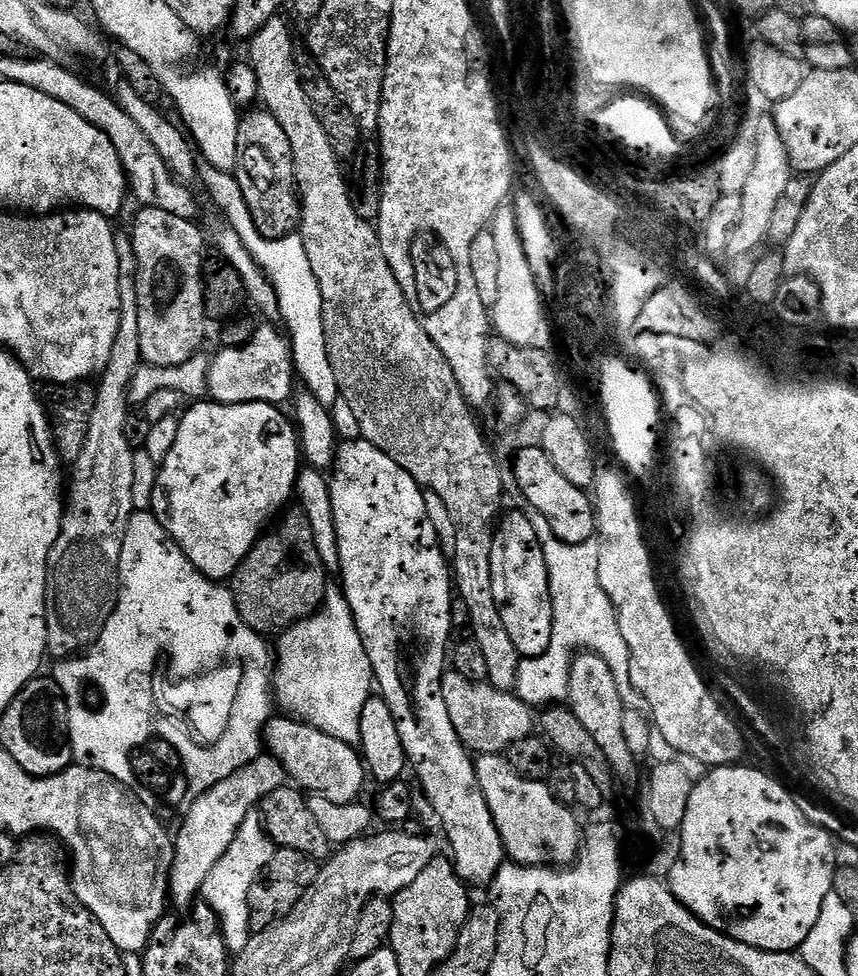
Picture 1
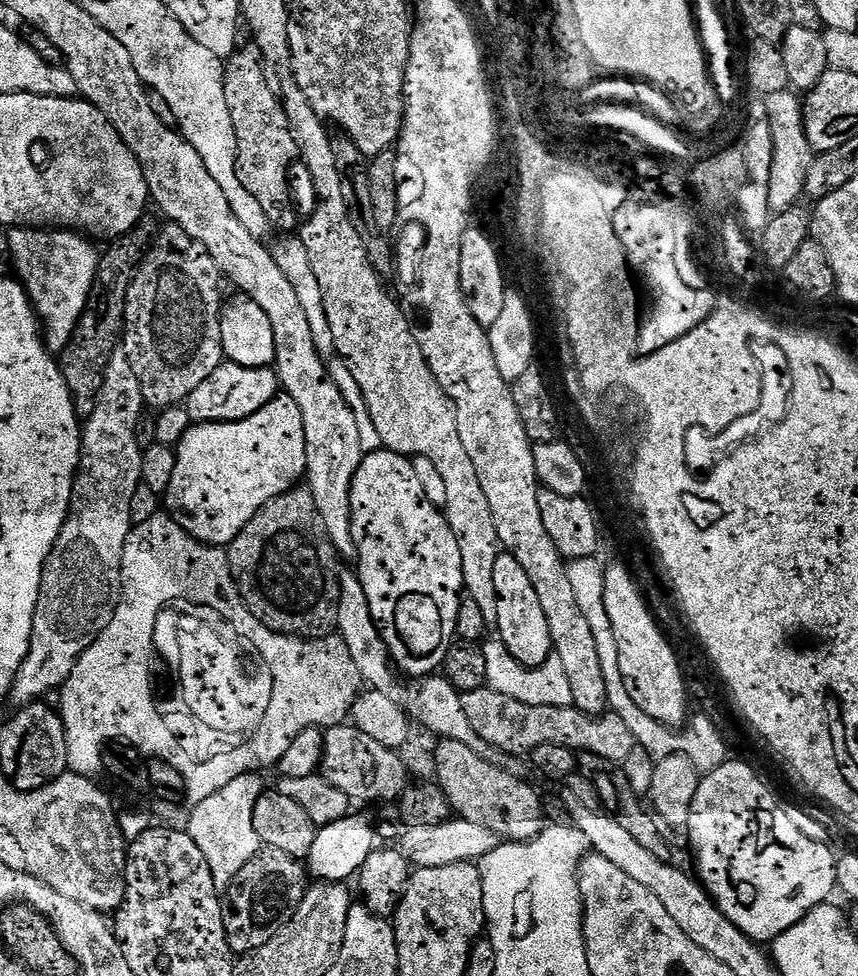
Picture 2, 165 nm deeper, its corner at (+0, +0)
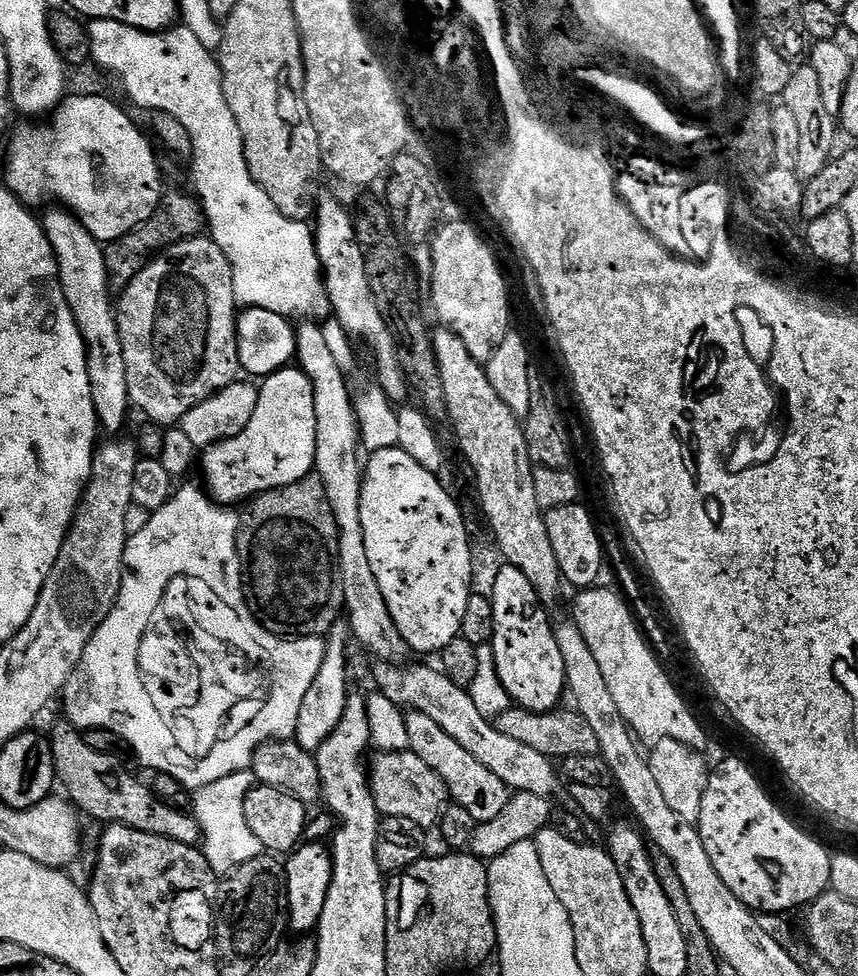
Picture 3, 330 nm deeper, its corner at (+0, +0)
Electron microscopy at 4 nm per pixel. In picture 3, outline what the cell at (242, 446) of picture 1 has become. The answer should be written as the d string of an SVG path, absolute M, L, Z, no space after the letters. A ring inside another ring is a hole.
M299 366L283 367L271 376L263 377L258 388L258 402L254 406L254 414L242 434L203 449L202 456L204 480L208 483L207 495L221 506L237 506L236 504L240 503L243 505L253 496L260 496L282 486L290 486L313 475L316 466L316 415L312 379Z

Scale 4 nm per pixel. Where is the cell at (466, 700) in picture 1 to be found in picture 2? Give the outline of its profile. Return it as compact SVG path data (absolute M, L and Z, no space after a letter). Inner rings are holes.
M487 686L463 693L462 710L466 710L466 718L470 726L474 726L474 734L494 746L500 754L510 752L520 756L523 752L524 755L531 754L543 744L565 744L577 753L590 752L623 765L624 760L630 759L632 751L638 748L634 734L630 734L630 726L626 726L626 722L611 710L599 717L587 716L567 703L562 706L530 706Z

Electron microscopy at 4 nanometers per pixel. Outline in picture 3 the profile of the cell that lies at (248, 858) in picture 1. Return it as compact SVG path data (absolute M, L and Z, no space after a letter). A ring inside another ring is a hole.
M250 768L229 772L204 785L192 796L192 815L199 822L202 851L214 870L233 871L246 861L263 855L264 849L246 825L244 798L256 786L257 779Z

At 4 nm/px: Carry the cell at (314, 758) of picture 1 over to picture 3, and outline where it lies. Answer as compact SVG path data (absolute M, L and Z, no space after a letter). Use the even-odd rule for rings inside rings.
M410 750L402 752L375 753L372 764L367 769L368 784L372 787L372 797L376 810L384 818L395 818L400 822L415 824L421 830L435 829L440 823L440 814L449 803L448 788L442 778L418 754ZM392 816L392 817L388 817Z

